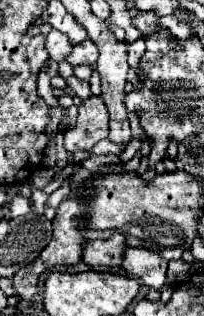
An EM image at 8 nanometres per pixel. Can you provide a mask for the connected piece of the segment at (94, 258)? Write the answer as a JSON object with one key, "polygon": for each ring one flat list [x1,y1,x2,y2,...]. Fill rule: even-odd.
{"polygon":[[116,233,110,239,102,241,88,241,84,247,84,263,90,267,118,267,122,265,124,251,128,249,126,235]]}

